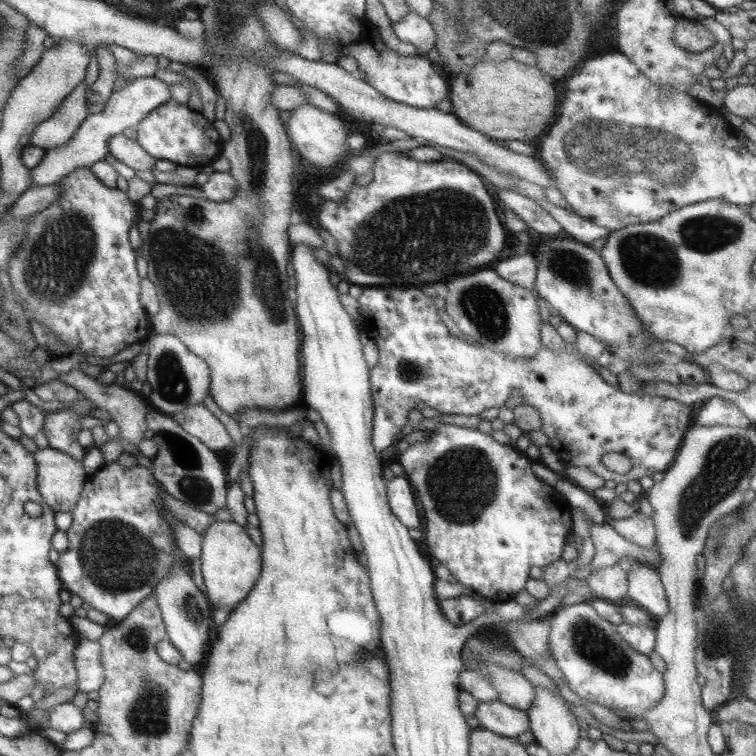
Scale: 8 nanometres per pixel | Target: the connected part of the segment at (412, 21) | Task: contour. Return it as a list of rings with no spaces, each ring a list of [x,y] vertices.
[[[410,9],[402,20],[394,24],[394,33],[399,41],[413,45],[417,54],[434,55],[436,38],[431,24]]]

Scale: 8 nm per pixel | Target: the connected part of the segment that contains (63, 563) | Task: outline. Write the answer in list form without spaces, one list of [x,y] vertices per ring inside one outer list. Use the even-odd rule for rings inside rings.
[[[117,461],[103,464],[99,470],[87,477],[87,490],[79,496],[73,511],[70,513],[72,522],[69,528],[65,530],[67,548],[65,551],[58,553],[59,559],[57,565],[55,565],[57,567],[58,578],[62,582],[62,588],[64,590],[71,594],[76,594],[81,598],[82,602],[87,602],[91,608],[99,611],[100,614],[103,614],[106,618],[112,618],[116,621],[125,618],[130,610],[133,610],[139,602],[152,594],[153,586],[168,574],[168,569],[172,564],[176,564],[176,558],[178,558],[179,554],[175,552],[175,544],[173,544],[173,540],[171,540],[171,537],[173,537],[171,533],[173,533],[173,531],[164,517],[158,514],[158,508],[166,510],[161,506],[158,496],[160,489],[163,489],[158,483],[155,478],[152,478],[150,470],[139,465],[133,466],[132,468],[123,468],[119,466]]]

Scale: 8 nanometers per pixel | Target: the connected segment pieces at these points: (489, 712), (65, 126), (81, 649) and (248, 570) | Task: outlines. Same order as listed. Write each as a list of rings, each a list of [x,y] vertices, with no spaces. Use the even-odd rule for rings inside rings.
[[[499,699],[478,702],[474,717],[482,729],[515,739],[528,730],[526,712],[503,704]]]
[[[81,80],[51,116],[37,123],[37,126],[31,131],[29,144],[48,148],[63,145],[71,139],[73,132],[88,115],[85,89],[85,82]]]
[[[79,636],[76,646],[74,662],[77,672],[77,688],[86,693],[98,690],[105,678],[105,670],[101,666],[99,643]]]
[[[213,519],[201,537],[200,572],[205,585],[204,595],[214,608],[221,604],[235,607],[255,585],[259,577],[261,558],[257,547],[242,526],[234,521]]]

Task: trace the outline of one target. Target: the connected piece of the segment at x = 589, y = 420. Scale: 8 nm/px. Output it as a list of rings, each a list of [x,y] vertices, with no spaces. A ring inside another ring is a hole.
[[[375,285],[371,288],[363,287],[361,294],[356,298],[359,303],[359,320],[362,326],[362,331],[368,334],[369,338],[376,344],[378,350],[377,363],[369,368],[369,382],[371,389],[371,396],[373,400],[373,415],[372,415],[372,436],[371,445],[377,452],[385,450],[388,446],[394,446],[400,440],[401,429],[407,423],[407,413],[411,409],[417,408],[419,410],[419,404],[427,405],[429,409],[435,409],[440,414],[464,414],[469,416],[471,414],[478,415],[487,410],[487,408],[493,408],[493,406],[503,406],[503,402],[515,392],[523,398],[523,405],[532,406],[533,409],[539,414],[540,418],[540,431],[547,437],[548,445],[558,455],[560,463],[565,468],[576,468],[577,470],[590,471],[595,476],[599,476],[604,481],[613,480],[615,483],[626,483],[628,480],[639,480],[643,477],[651,478],[655,472],[663,473],[667,466],[674,460],[675,454],[681,445],[682,437],[691,425],[689,420],[689,414],[691,414],[691,406],[683,404],[675,399],[665,398],[659,395],[650,395],[643,393],[643,389],[637,389],[634,393],[625,393],[617,389],[617,387],[607,384],[607,382],[601,379],[599,373],[595,371],[594,366],[589,365],[581,355],[577,353],[571,353],[571,351],[563,351],[563,349],[549,349],[545,345],[541,345],[537,349],[537,353],[531,357],[507,357],[503,355],[501,351],[495,351],[479,345],[477,343],[468,344],[467,341],[463,341],[454,335],[451,335],[445,324],[439,318],[437,314],[437,308],[434,306],[433,297],[419,292],[419,288],[415,287],[392,287]],[[615,452],[616,454],[623,454],[625,458],[629,458],[631,462],[631,469],[627,474],[615,474],[611,470],[607,470],[601,465],[601,456],[606,453]]]

